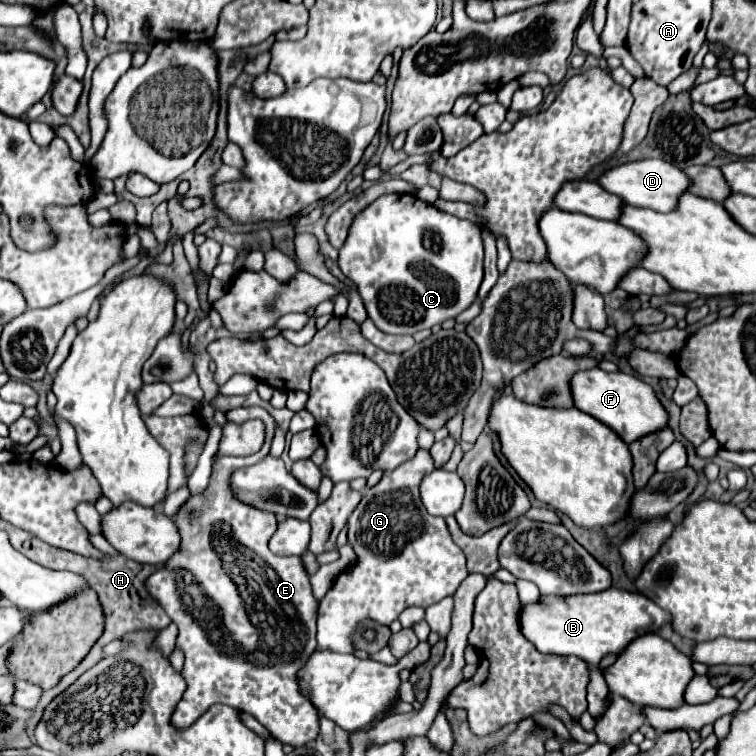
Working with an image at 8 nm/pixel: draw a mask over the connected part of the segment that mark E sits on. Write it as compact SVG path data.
M241 406L241 408L233 408L227 412L227 418L233 420L235 424L243 424L247 420L253 420L253 418L259 418L263 420L265 424L265 442L263 442L263 448L257 452L257 454L251 454L247 458L235 458L235 456L223 456L223 458L217 458L213 460L213 474L211 474L211 484L207 488L207 492L203 496L193 496L189 498L187 504L183 504L183 508L179 510L179 514L175 516L175 524L181 532L181 548L179 552L161 568L157 570L155 574L149 576L147 580L147 590L151 592L151 596L165 608L165 612L169 614L169 618L177 624L179 628L179 636L177 636L177 648L183 650L185 654L185 666L183 666L183 678L187 680L187 690L173 714L173 726L177 728L187 728L191 726L203 712L207 712L209 706L213 704L227 704L239 712L247 712L251 714L259 724L263 724L277 740L281 740L283 744L291 744L291 746L303 746L311 740L317 738L319 734L319 716L315 712L315 706L299 692L299 684L297 684L297 672L299 668L303 668L303 664L307 662L307 658L315 652L317 648L317 642L315 642L315 618L317 618L317 606L319 602L315 600L313 592L311 592L311 584L309 584L309 576L301 564L301 558L281 558L281 556L275 556L269 548L267 548L267 542L269 538L275 534L275 528L277 528L277 518L269 512L261 512L253 506L247 506L239 500L233 498L231 494L231 488L229 488L229 476L235 468L241 468L241 466L249 466L249 464L257 464L259 460L263 460L267 454L269 454L269 446L271 446L271 440L273 440L273 430L275 430L275 420L273 416L259 408L259 406Z

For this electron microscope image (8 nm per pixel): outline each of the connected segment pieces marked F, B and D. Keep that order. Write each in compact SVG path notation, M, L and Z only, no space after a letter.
M593 368L589 372L575 372L575 376L571 376L571 396L575 400L575 408L607 424L627 444L645 436L647 432L655 432L667 426L667 412L657 400L653 388L631 374L605 372L601 368Z
M617 588L595 594L541 596L539 602L525 604L519 610L519 630L541 654L577 656L589 666L597 666L609 652L619 654L633 638L649 634L669 622L671 616L647 596Z
M635 160L627 164L619 164L603 172L597 182L611 194L621 196L625 204L631 206L641 206L641 208L651 208L655 212L671 212L677 206L677 198L689 188L691 180L675 168L667 160Z

